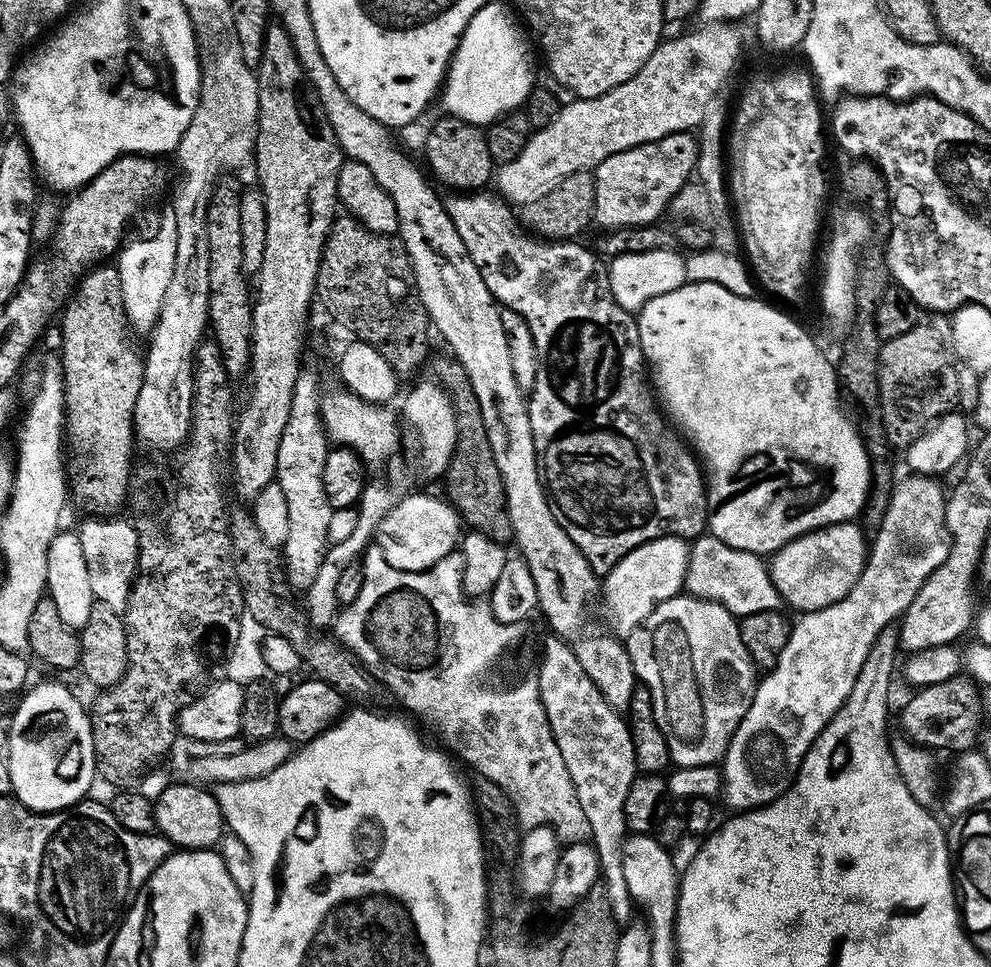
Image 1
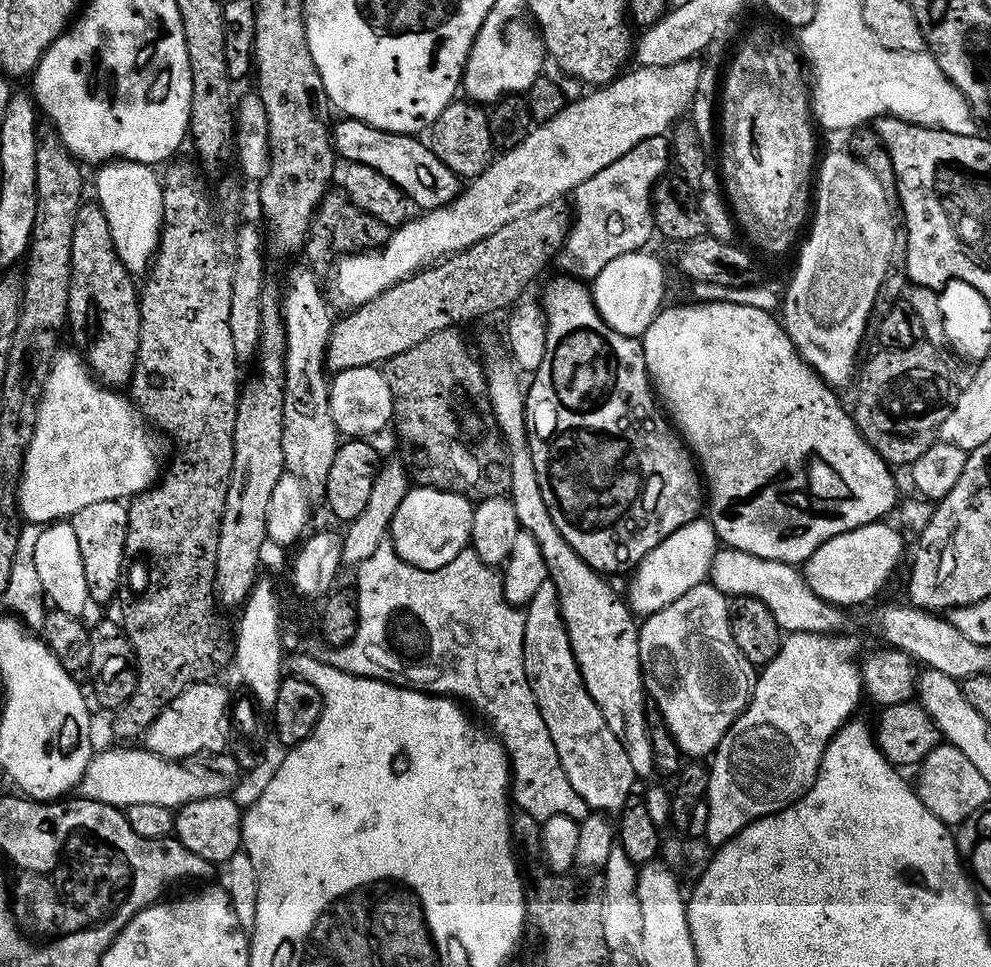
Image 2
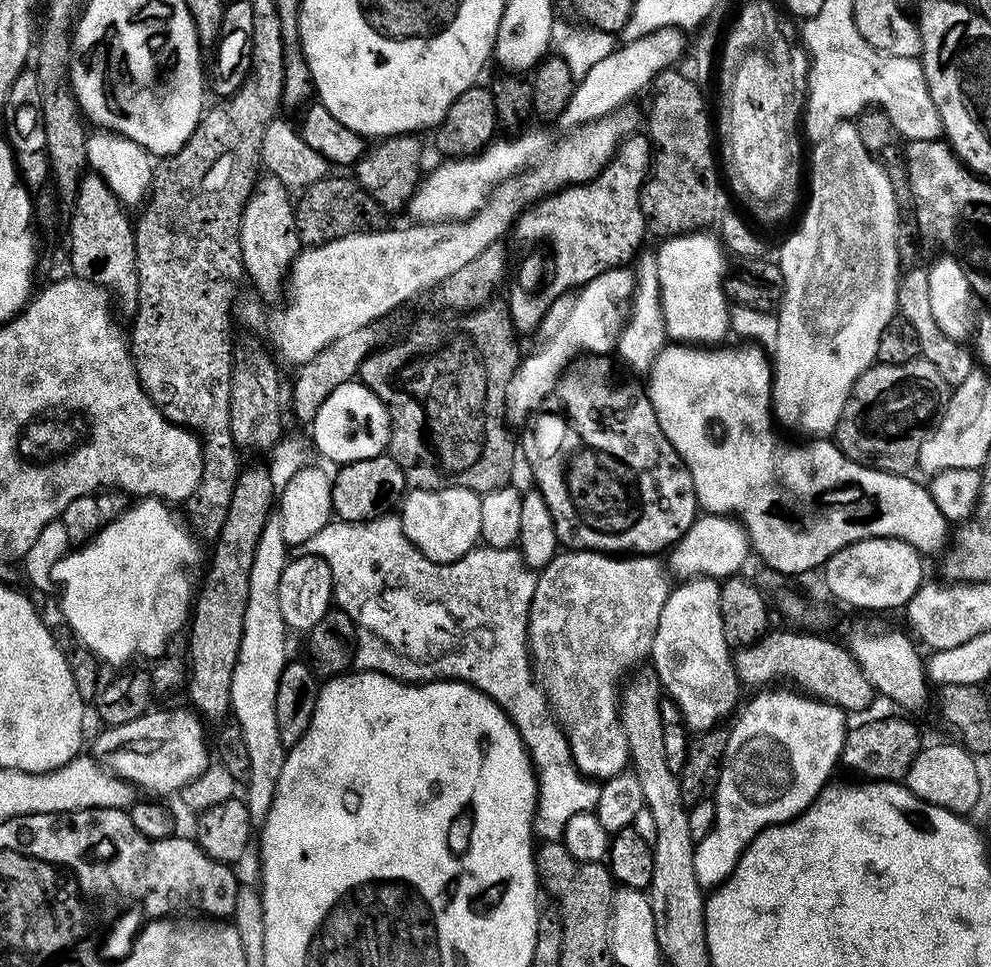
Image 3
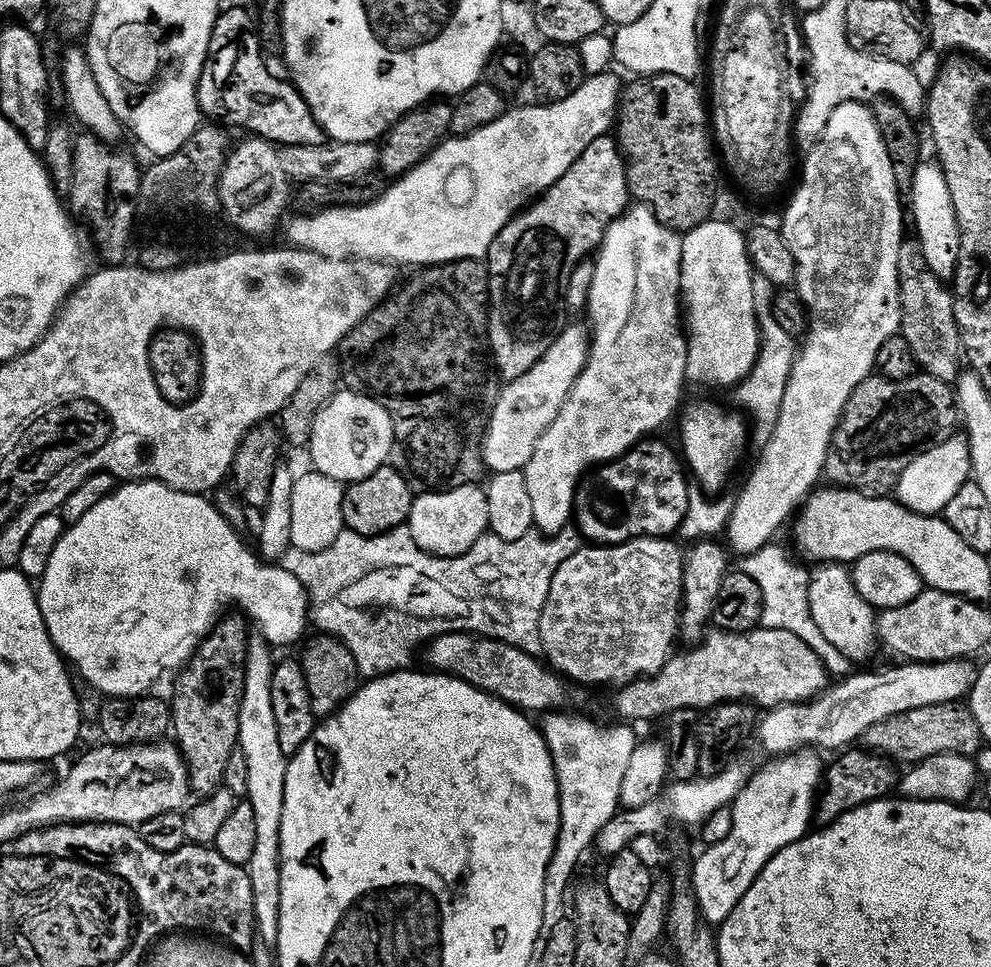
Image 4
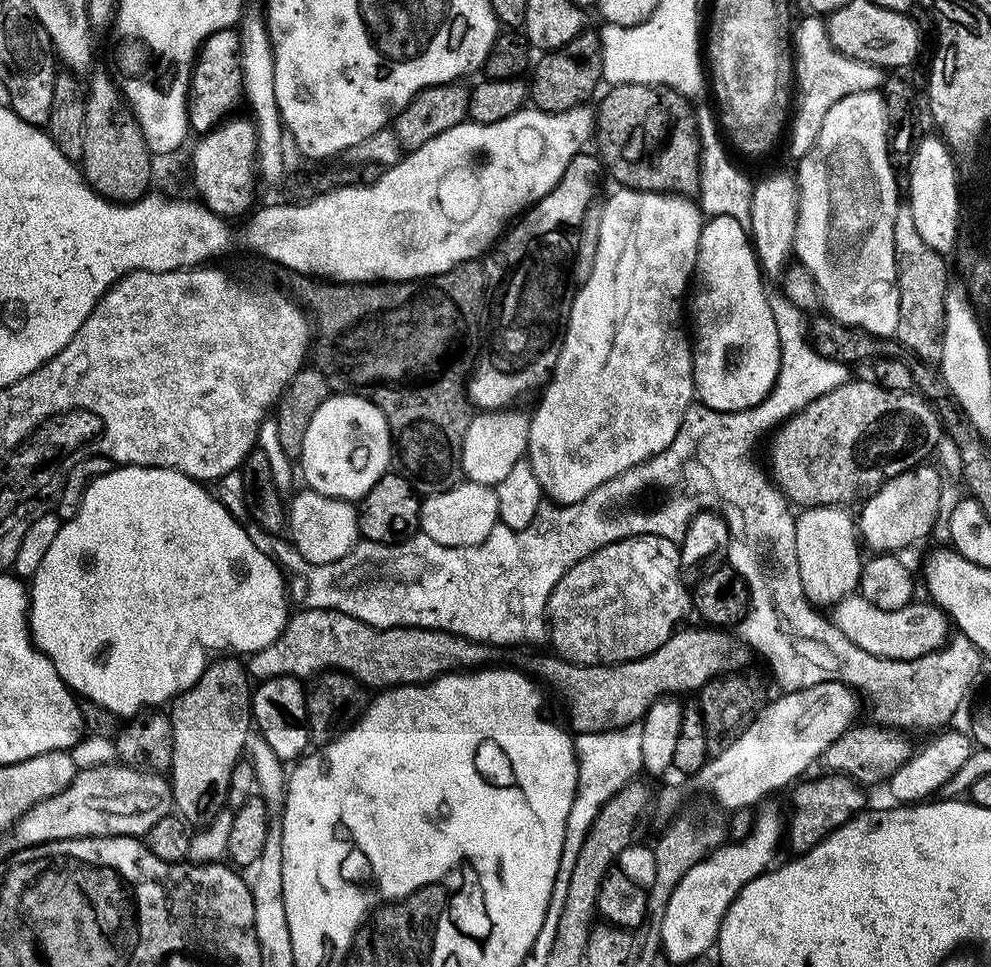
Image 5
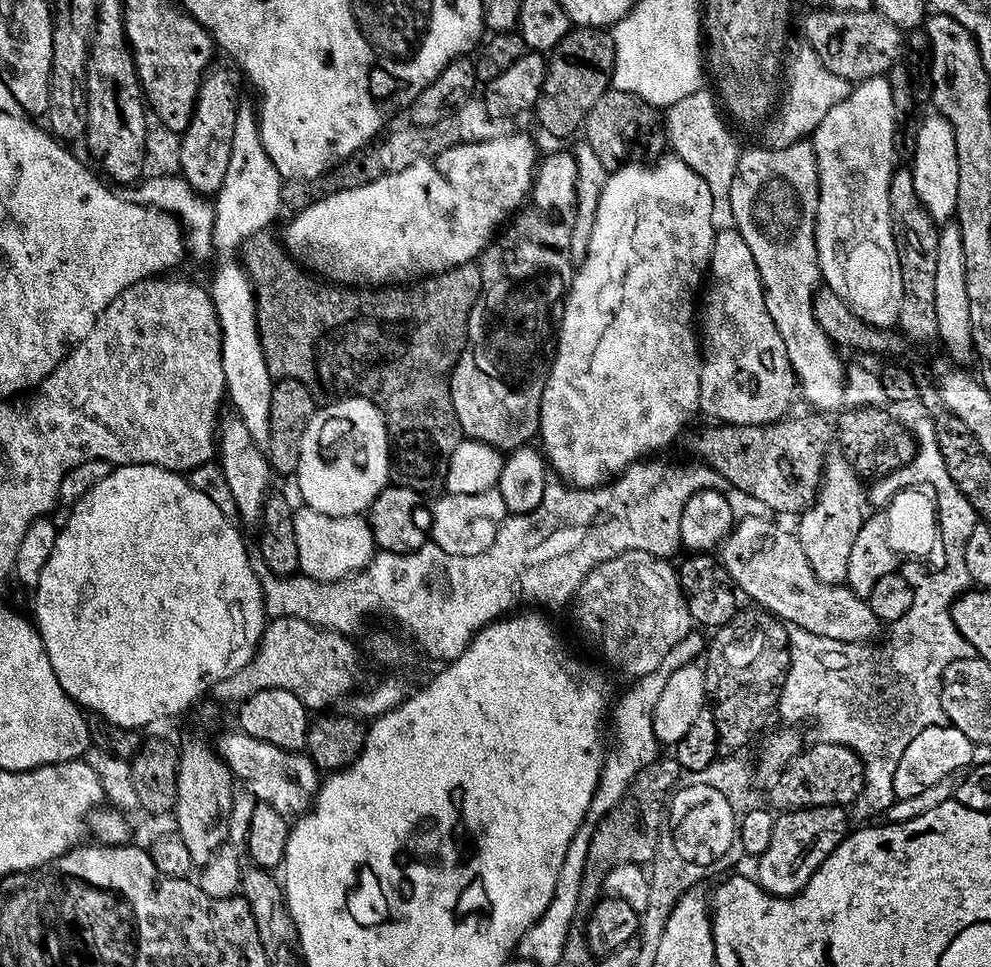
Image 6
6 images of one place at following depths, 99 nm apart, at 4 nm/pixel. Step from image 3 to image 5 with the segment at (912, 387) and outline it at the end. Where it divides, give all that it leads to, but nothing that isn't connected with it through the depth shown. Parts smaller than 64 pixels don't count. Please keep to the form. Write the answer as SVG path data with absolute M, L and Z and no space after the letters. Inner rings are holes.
M852 378L848 383L838 386L837 389L830 390L829 393L818 397L816 400L810 401L805 408L801 409L800 412L794 413L771 433L770 441L772 440L772 445L768 448L768 466L766 465L767 471L770 473L770 480L793 505L800 504L801 509L823 508L825 506L852 506L855 500L858 500L858 502L867 501L869 497L875 495L888 479L923 465L929 459L927 456L939 446L942 416L939 411L936 413L932 408L935 408L933 401L927 400L925 396L920 395L915 390L911 392L891 392L882 386L878 386L871 379L857 380L857 378Z

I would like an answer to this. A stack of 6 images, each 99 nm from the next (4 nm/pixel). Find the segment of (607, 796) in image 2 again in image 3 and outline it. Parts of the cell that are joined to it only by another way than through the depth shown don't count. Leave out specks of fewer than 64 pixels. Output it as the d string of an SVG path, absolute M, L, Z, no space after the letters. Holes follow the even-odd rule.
M560 550L556 557L545 568L539 569L536 585L534 586L534 598L530 602L530 618L528 619L528 650L534 669L535 679L540 689L548 698L552 706L552 713L564 730L564 737L572 751L572 757L579 772L589 778L595 778L603 782L629 767L628 743L626 734L620 725L620 709L618 707L618 684L616 688L616 672L608 665L608 660L600 652L644 652L651 653L652 639L658 630L658 618L662 618L662 606L666 606L666 598L670 591L670 572L663 559L652 554L609 554L606 552L594 552L591 550Z

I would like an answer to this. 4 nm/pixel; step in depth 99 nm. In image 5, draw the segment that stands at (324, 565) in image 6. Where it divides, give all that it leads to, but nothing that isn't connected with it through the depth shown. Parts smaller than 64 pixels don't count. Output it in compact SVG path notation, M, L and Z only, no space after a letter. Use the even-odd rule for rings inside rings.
M303 490L290 500L291 543L305 561L329 564L342 558L358 543L356 530L357 509L347 500L323 496L311 490Z

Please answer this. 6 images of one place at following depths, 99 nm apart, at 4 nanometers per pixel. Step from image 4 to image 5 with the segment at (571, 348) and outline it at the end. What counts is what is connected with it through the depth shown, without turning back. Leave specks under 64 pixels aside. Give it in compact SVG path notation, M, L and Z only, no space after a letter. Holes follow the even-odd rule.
M517 410L481 411L468 421L460 451L461 473L473 484L495 486L510 474L514 462L525 459L528 451L529 417Z

